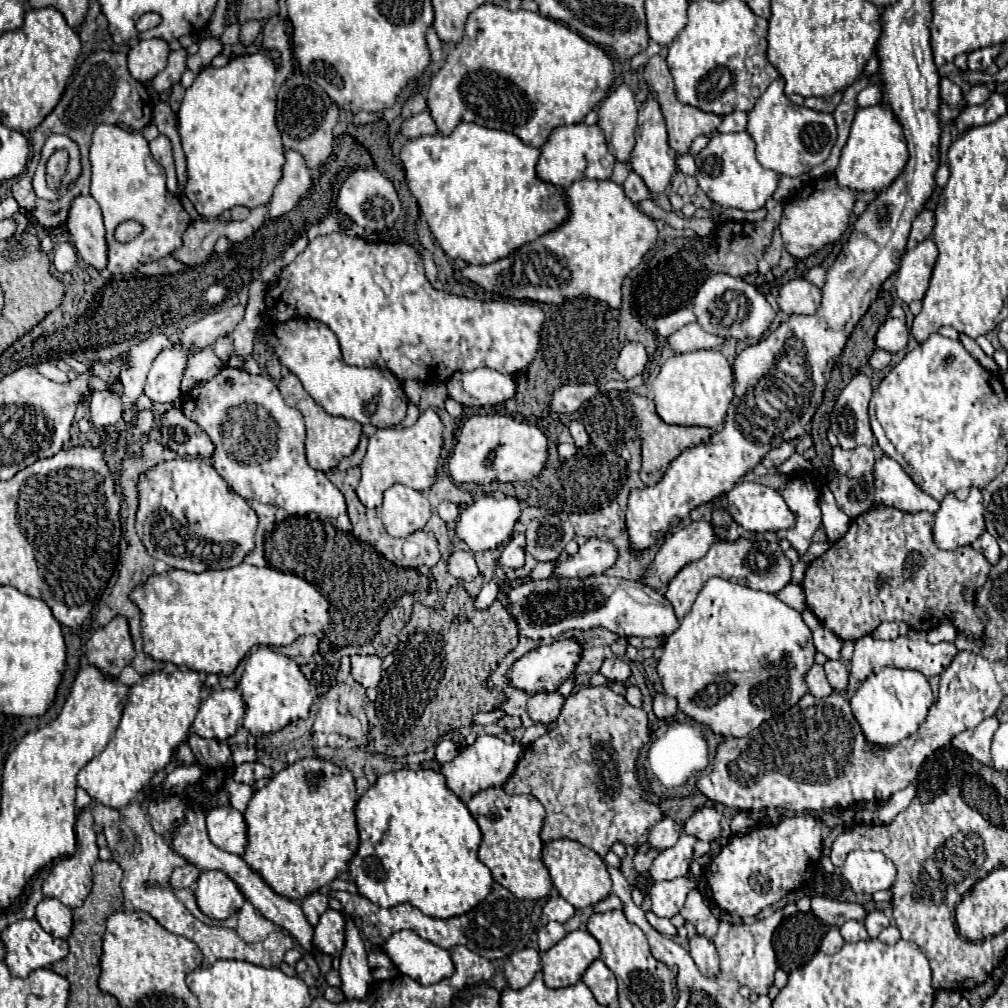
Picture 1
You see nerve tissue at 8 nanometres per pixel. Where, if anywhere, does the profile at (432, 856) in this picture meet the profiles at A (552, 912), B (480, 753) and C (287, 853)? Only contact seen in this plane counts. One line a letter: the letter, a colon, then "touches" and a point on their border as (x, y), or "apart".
A: apart
B: touches (450, 789)
C: touches (357, 831)

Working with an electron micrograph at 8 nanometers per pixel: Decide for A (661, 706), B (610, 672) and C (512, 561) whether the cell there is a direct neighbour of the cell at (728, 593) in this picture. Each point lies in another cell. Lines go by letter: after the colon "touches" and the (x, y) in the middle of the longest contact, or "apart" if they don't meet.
A: touches (675, 699)
B: apart
C: apart

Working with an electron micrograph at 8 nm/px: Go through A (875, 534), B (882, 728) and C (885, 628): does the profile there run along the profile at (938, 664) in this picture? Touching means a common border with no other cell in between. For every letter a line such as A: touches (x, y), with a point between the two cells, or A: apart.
A: touches (917, 629)
B: touches (897, 667)
C: touches (888, 639)

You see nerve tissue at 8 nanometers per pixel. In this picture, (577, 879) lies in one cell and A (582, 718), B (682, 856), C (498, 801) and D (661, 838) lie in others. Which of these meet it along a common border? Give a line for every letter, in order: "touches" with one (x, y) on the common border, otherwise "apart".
A: touches (579, 843)
B: apart
C: touches (546, 868)
D: apart

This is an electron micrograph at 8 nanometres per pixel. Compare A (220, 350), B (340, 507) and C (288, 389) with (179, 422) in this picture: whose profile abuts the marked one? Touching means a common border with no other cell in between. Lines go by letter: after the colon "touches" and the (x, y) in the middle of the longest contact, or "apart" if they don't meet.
A: apart
B: touches (201, 429)
C: apart

